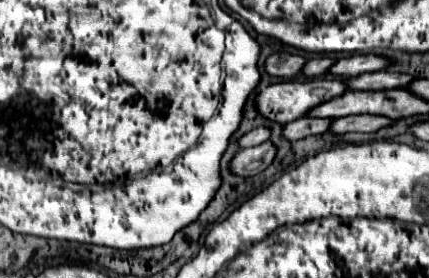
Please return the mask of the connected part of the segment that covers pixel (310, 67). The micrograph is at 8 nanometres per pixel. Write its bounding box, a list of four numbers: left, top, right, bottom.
[301,56,335,78]

